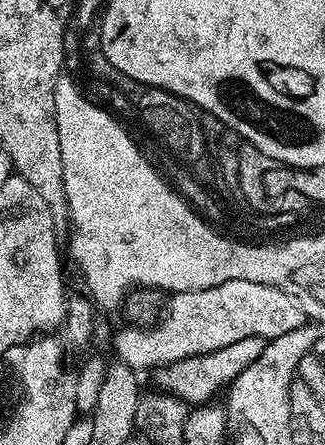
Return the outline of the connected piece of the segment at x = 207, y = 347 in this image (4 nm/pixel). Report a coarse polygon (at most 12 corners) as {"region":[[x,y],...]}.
{"region":[[280,287],[170,294],[153,331],[125,325],[120,362],[156,369],[307,323]]}

